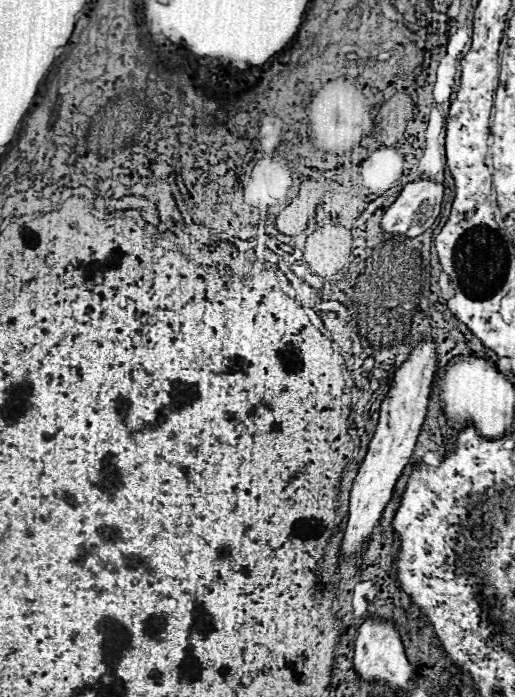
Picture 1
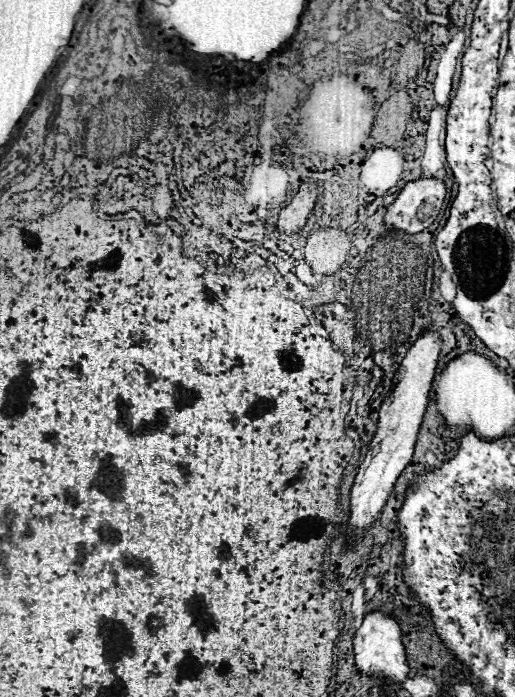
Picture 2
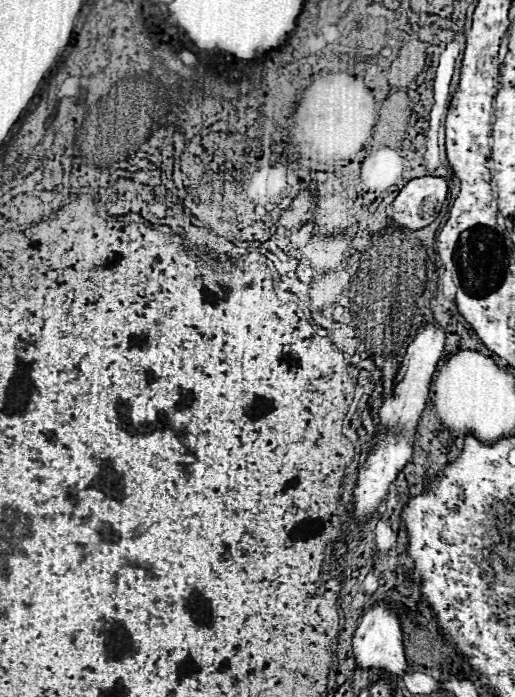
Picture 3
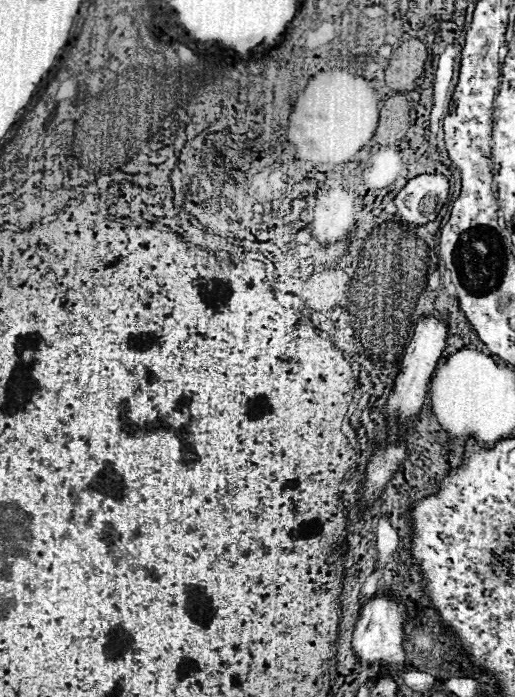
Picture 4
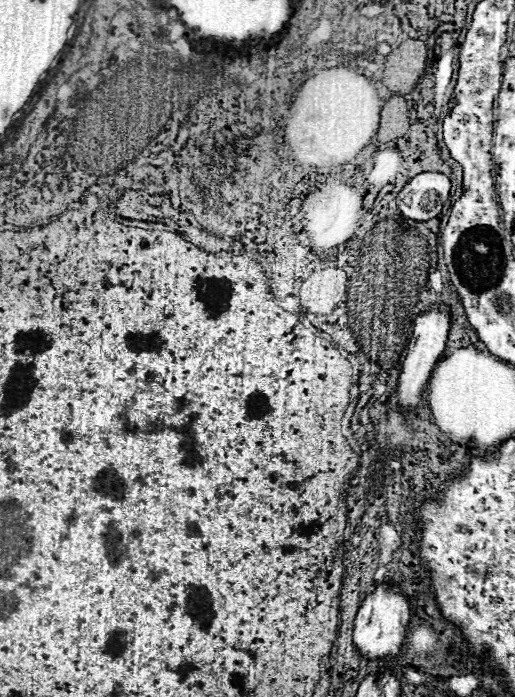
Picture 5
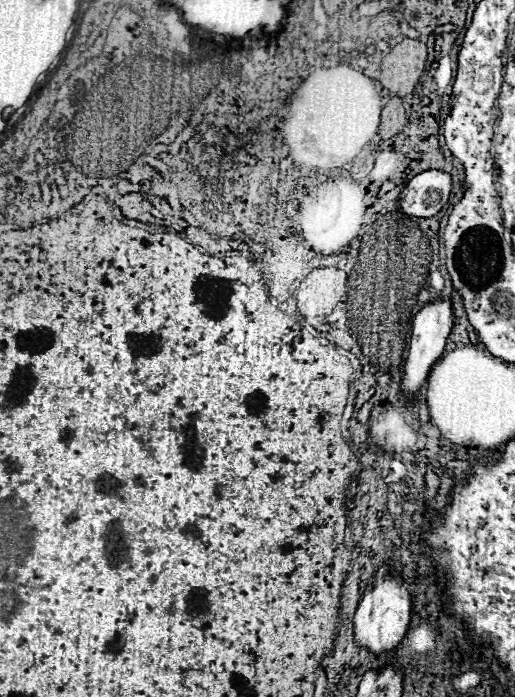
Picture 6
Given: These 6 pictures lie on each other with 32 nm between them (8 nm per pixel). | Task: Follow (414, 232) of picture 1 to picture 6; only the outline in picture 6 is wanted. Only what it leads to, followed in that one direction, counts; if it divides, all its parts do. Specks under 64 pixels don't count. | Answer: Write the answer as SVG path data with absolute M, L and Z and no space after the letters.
M444 170L416 174L400 194L400 208L408 216L430 218L442 210L452 194L452 176Z

